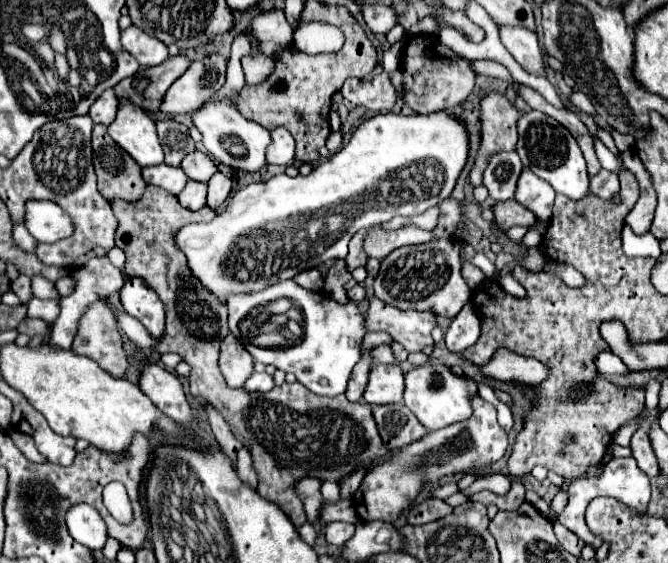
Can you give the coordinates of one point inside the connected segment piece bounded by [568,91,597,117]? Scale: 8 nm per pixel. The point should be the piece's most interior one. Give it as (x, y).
(579, 99)

